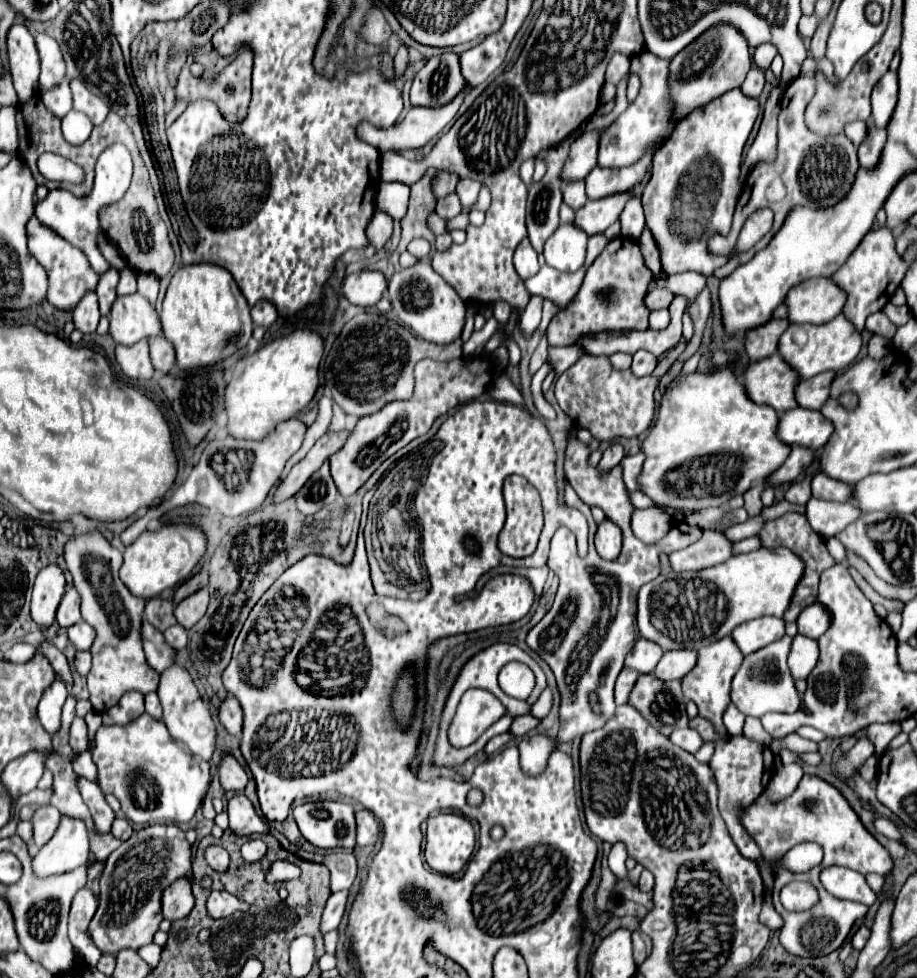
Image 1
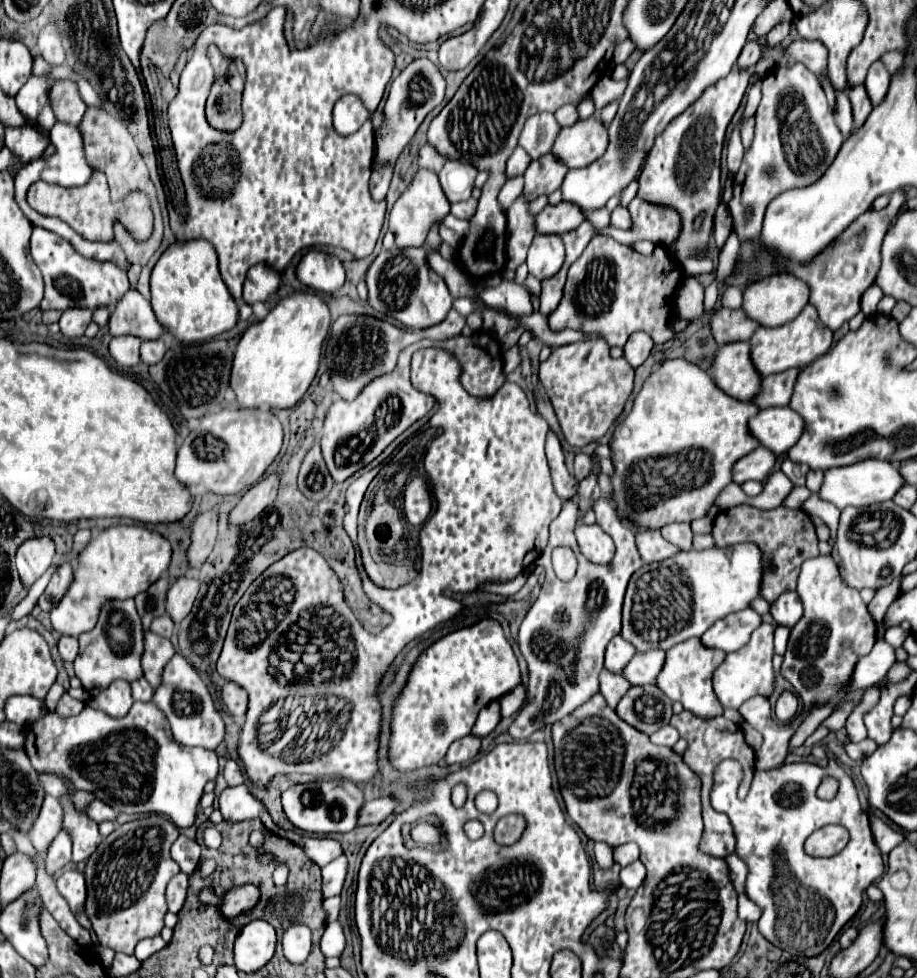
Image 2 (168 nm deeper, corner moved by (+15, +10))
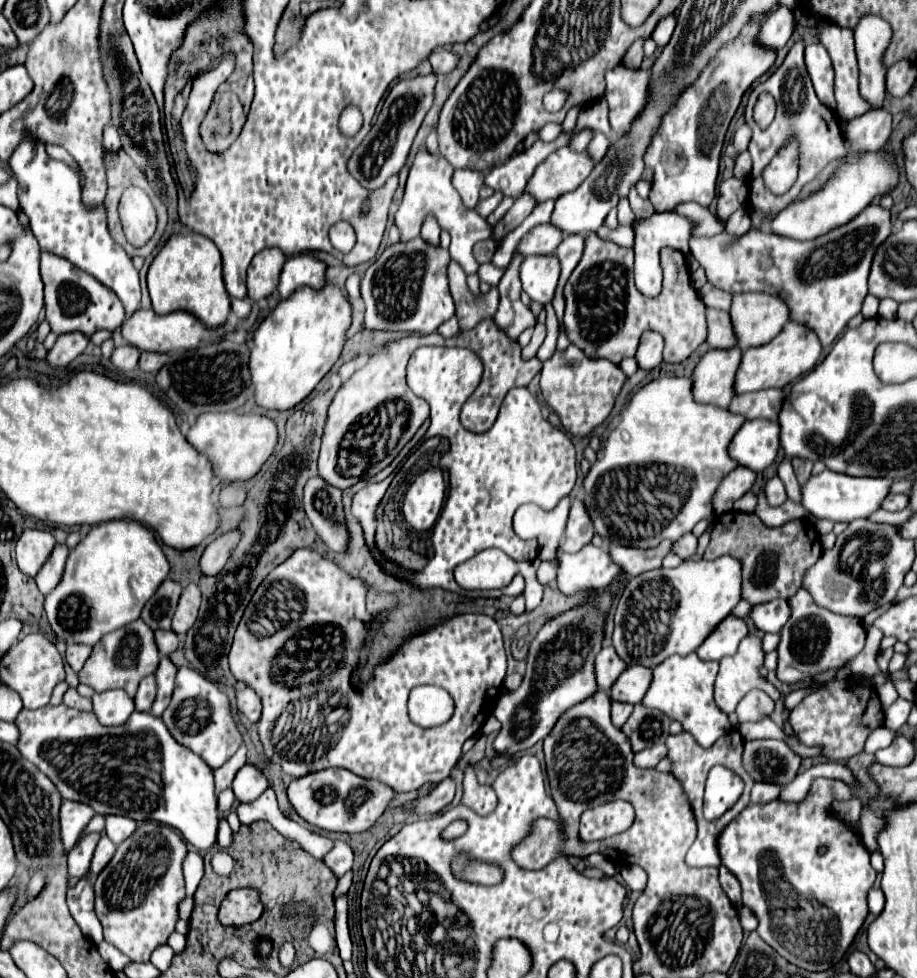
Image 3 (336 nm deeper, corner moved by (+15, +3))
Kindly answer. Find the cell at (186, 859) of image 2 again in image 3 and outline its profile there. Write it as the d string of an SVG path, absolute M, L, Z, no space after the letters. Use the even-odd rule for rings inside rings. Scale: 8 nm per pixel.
M189 852L183 864L185 872L185 884L187 884L187 896L193 896L201 878L203 878L203 858L197 852Z

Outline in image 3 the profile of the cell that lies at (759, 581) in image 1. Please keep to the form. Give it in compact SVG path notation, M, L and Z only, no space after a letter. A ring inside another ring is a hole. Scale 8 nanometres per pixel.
M721 556L711 562L683 562L673 570L649 570L631 578L619 598L613 648L627 666L641 664L655 668L673 654L687 656L703 644L709 632L729 616L739 600L741 564L731 556Z

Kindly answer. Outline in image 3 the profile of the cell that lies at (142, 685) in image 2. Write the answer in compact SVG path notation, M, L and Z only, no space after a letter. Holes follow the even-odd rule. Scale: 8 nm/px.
M151 674L151 676L143 678L143 682L139 684L139 690L135 696L135 710L149 712L153 700L155 700L155 694L157 694L157 682L153 680L153 674Z

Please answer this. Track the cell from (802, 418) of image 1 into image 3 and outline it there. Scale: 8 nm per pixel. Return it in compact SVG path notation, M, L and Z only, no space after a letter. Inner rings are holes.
M747 420L729 444L729 456L753 472L773 464L779 450L779 424L769 420Z

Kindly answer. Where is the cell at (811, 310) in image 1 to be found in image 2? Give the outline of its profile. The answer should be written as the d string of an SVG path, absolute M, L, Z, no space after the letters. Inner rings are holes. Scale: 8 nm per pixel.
M789 273L765 277L765 281L755 281L743 291L743 311L749 313L763 327L777 327L801 313L801 309L809 303L809 285L797 281L797 277L789 277Z

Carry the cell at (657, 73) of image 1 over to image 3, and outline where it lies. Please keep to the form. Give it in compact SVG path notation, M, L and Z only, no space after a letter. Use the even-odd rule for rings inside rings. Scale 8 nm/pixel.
M567 146L559 148L551 156L547 156L539 166L537 172L533 172L525 192L533 196L537 204L559 198L567 192L573 192L593 170L593 162L583 154L571 152Z

